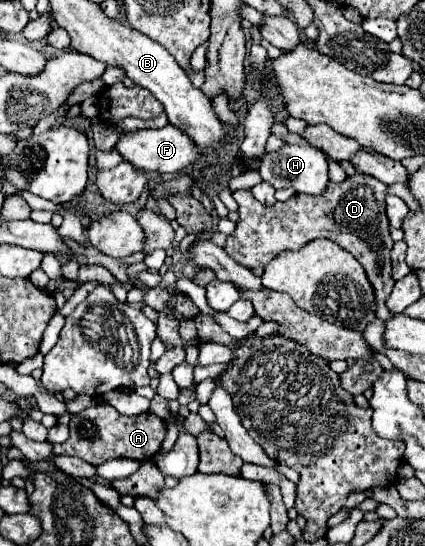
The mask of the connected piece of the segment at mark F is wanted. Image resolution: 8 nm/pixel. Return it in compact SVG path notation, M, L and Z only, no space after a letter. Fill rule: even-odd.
M166 125L164 129L138 129L124 133L118 143L116 151L122 155L124 161L134 165L140 171L158 171L158 173L178 173L188 165L194 165L196 159L200 157L196 145L188 135L184 135L180 129Z

